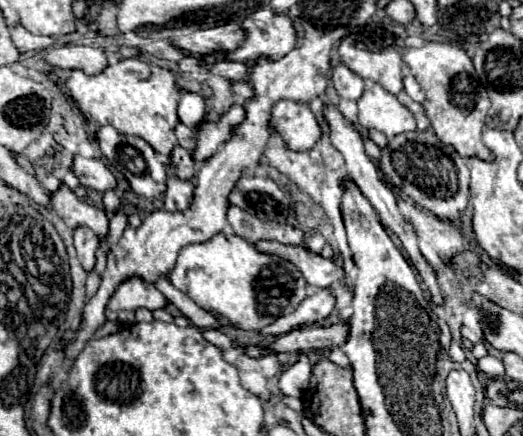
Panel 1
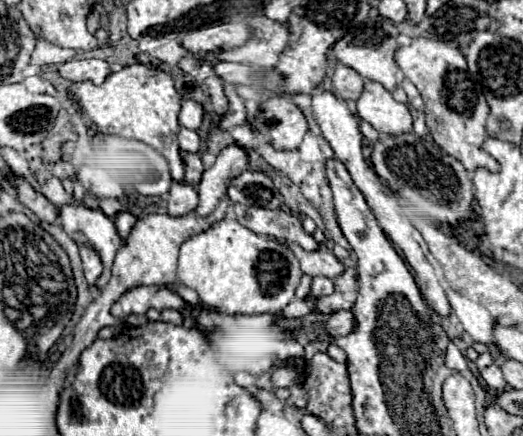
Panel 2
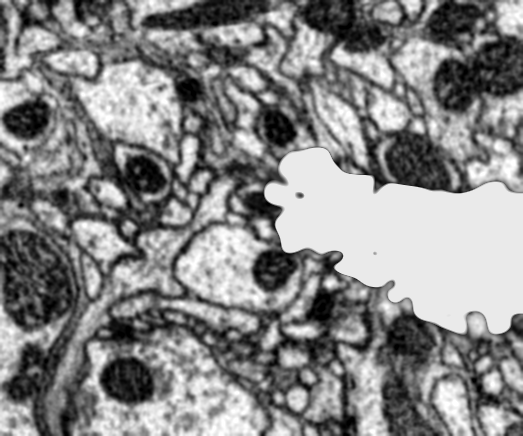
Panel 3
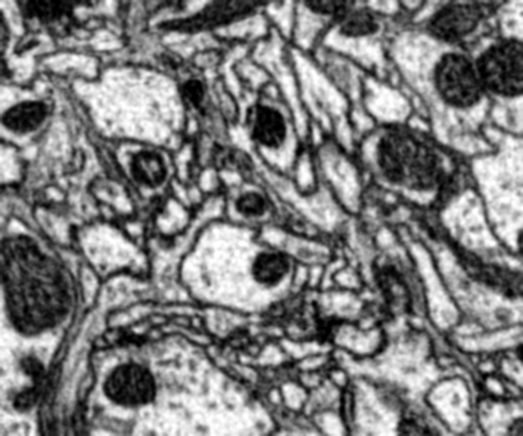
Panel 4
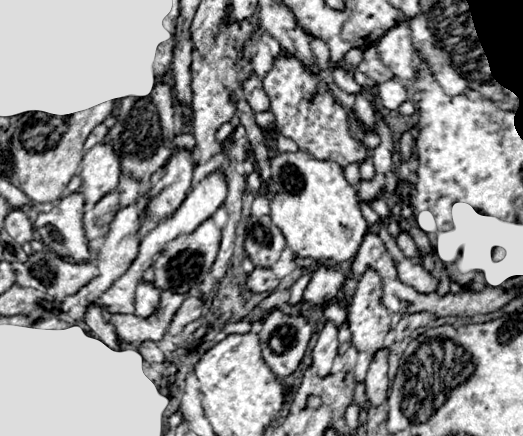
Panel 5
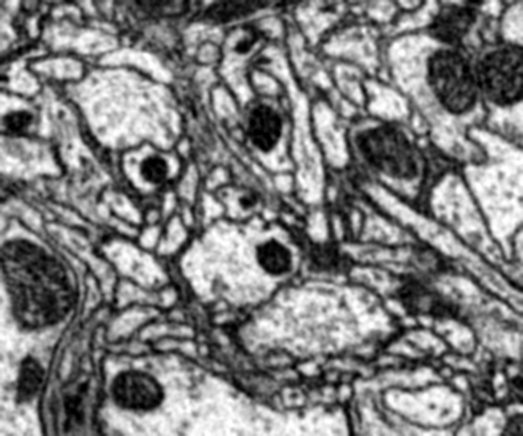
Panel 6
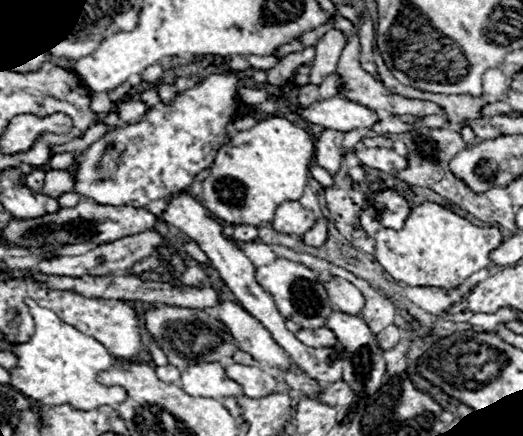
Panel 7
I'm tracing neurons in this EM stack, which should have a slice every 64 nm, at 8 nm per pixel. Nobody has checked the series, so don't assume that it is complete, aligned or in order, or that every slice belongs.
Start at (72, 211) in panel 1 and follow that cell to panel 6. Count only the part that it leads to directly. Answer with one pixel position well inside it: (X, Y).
(140, 266)

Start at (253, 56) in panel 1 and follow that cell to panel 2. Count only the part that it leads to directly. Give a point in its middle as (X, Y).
(260, 53)

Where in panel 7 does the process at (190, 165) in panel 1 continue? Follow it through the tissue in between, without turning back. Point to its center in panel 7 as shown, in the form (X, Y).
(316, 235)

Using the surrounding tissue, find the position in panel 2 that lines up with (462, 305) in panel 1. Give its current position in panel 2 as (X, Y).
(463, 311)

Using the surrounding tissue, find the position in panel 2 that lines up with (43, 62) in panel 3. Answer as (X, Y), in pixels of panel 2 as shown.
(51, 72)

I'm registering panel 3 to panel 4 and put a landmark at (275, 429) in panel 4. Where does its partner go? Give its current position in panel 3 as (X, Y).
(275, 431)

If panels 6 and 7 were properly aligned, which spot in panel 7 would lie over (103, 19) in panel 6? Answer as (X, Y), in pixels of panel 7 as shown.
(497, 315)

